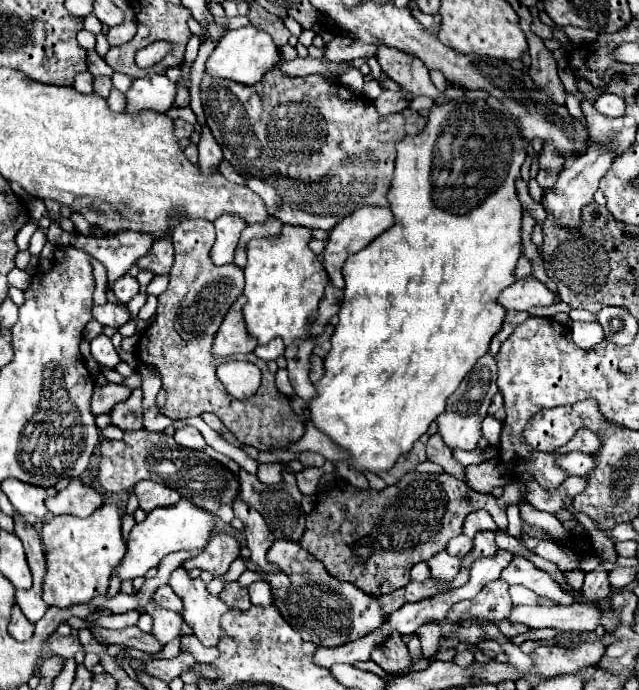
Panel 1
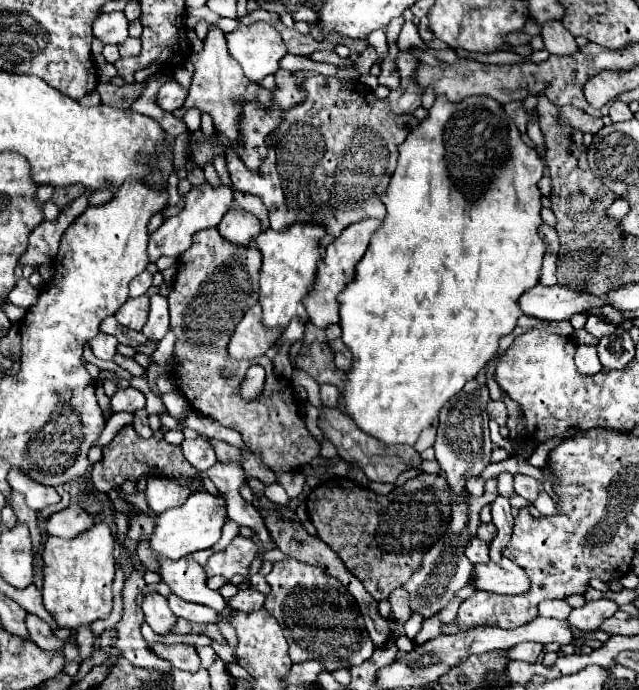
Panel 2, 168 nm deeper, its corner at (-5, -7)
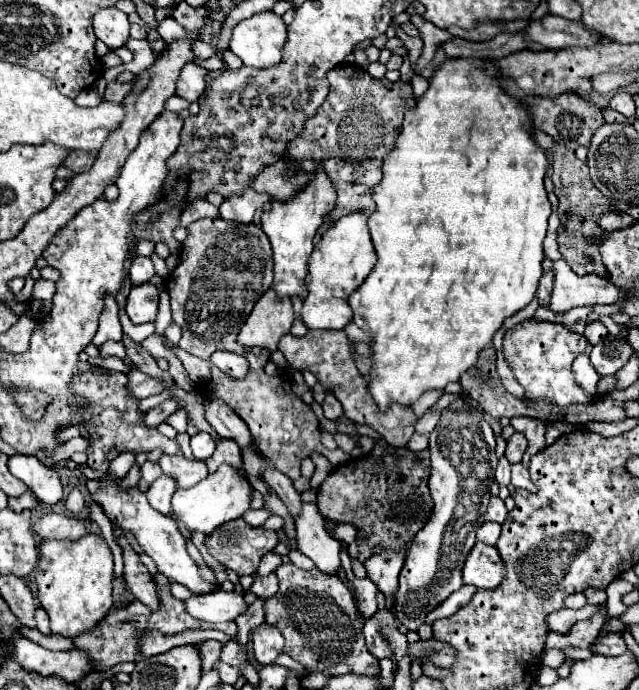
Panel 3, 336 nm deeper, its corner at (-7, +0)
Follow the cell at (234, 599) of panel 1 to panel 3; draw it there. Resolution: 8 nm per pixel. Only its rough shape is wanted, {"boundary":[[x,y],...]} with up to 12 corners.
{"boundary":[[275,574],[255,578],[251,592],[269,598],[277,592]]}

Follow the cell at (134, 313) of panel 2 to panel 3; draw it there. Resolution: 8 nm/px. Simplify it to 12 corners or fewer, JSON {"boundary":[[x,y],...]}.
{"boundary":[[131,288],[125,310],[133,324],[155,320],[159,290]]}

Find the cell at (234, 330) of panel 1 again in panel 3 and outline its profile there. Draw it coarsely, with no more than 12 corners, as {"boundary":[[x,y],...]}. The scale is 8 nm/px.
{"boundary":[[267,290],[237,342],[275,352],[295,314],[291,300]]}

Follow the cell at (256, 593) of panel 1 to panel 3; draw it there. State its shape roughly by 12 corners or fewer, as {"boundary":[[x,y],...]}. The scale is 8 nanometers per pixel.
{"boundary":[[273,552],[261,558],[257,576],[269,576],[279,564],[281,556]]}

